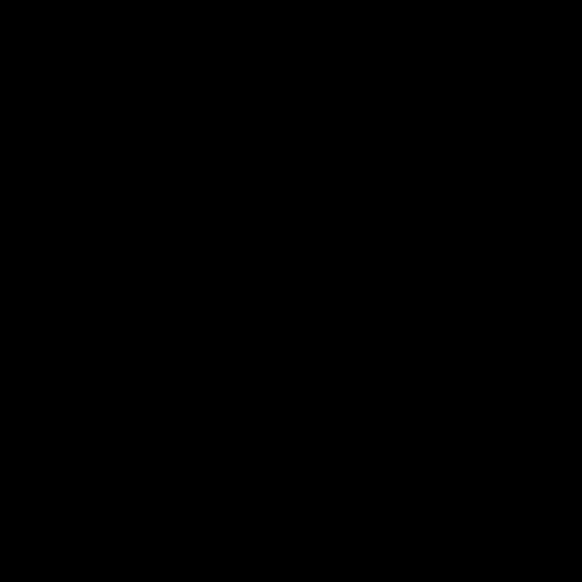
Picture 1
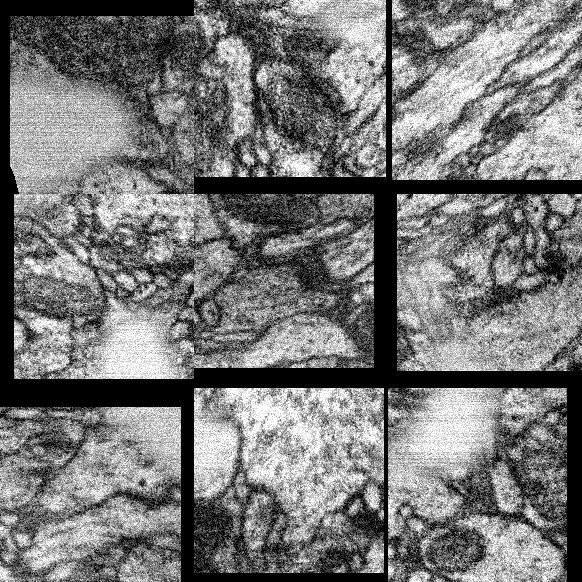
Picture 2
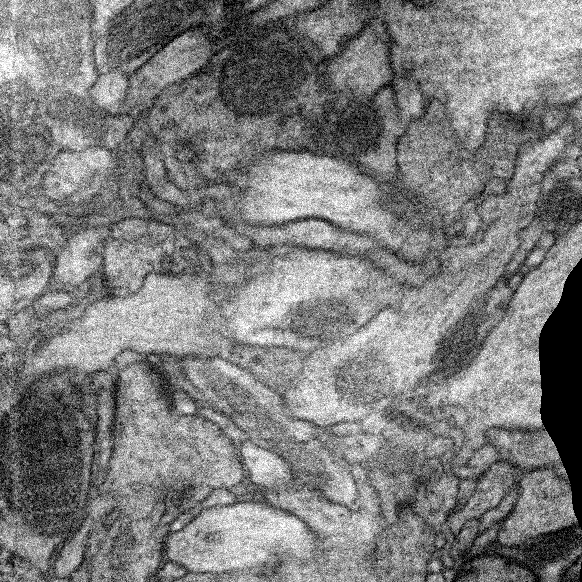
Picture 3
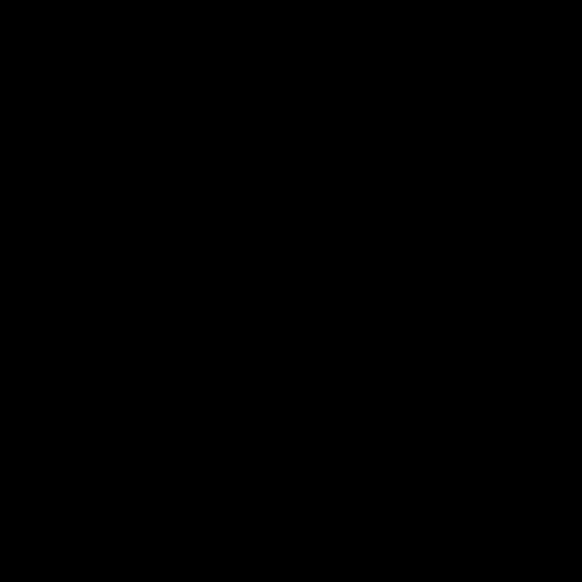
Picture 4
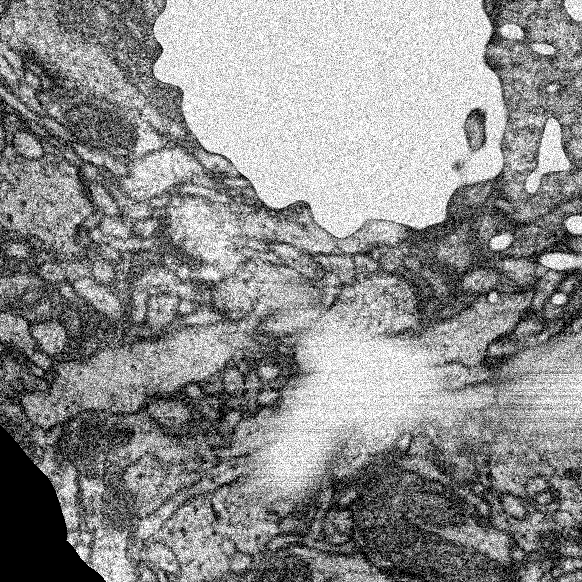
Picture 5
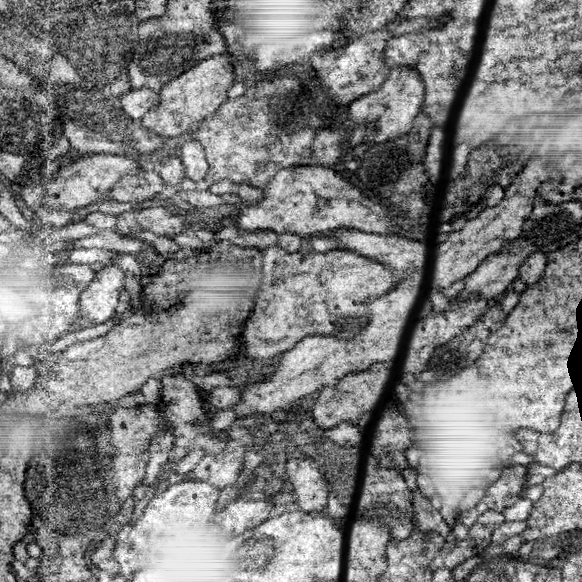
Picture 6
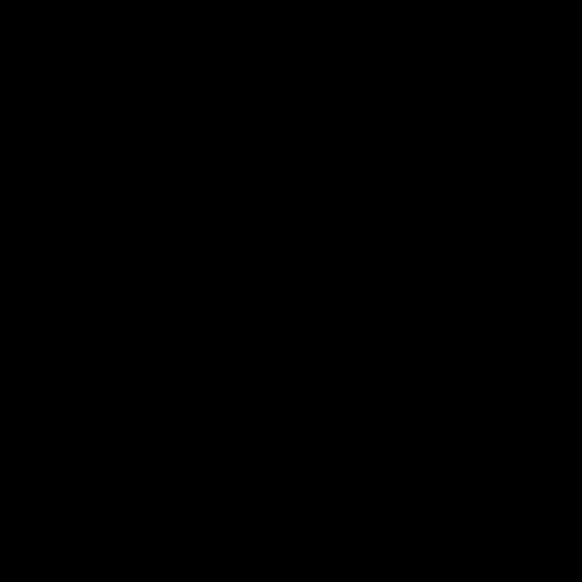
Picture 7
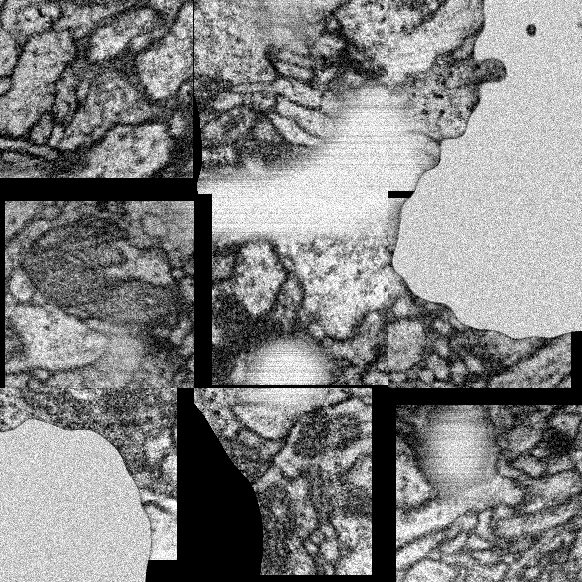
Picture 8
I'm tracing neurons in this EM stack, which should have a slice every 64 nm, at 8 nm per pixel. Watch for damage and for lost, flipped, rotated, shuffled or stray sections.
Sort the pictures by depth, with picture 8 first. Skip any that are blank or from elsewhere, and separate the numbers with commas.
8, 5, 2, 6, 3

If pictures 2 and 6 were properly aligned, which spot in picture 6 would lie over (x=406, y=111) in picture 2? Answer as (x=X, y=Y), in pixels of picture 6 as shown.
(x=367, y=321)

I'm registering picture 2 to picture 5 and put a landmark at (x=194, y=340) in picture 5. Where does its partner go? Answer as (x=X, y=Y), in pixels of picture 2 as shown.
(x=537, y=305)

